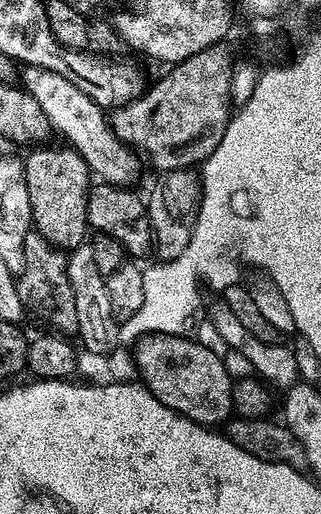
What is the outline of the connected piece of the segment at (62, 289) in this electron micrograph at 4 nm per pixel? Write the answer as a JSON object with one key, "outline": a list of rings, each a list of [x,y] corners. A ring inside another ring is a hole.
{"outline":[[[38,231],[26,234],[24,243],[24,268],[16,282],[18,298],[24,304],[25,313],[37,316],[49,329],[60,334],[72,334],[78,326],[78,310],[74,310],[74,290],[68,281],[68,257],[57,250],[50,241],[42,238]],[[70,332],[70,333],[68,333]]]}

